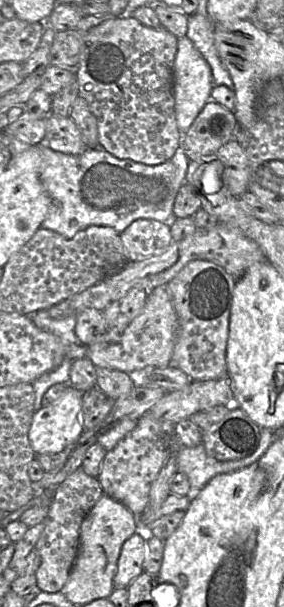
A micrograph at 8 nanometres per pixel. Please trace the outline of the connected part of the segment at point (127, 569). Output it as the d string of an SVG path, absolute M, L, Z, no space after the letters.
M138 533L128 538L121 549L114 576L114 587L128 587L130 583L144 572L147 541Z

